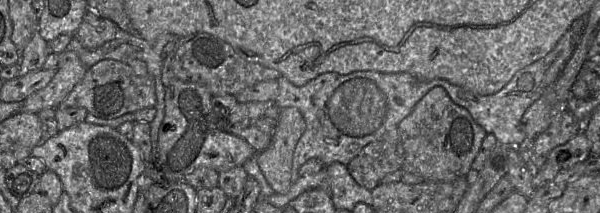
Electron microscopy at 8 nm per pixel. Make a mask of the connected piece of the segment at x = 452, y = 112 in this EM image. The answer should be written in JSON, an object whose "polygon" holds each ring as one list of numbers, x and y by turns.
{"polygon":[[442,87,430,90,417,103,412,113,398,124,397,130,404,150,401,170,404,173,420,176,424,181,433,182,449,182,470,175,472,164,487,135,487,132,474,121,468,110,455,104]]}

